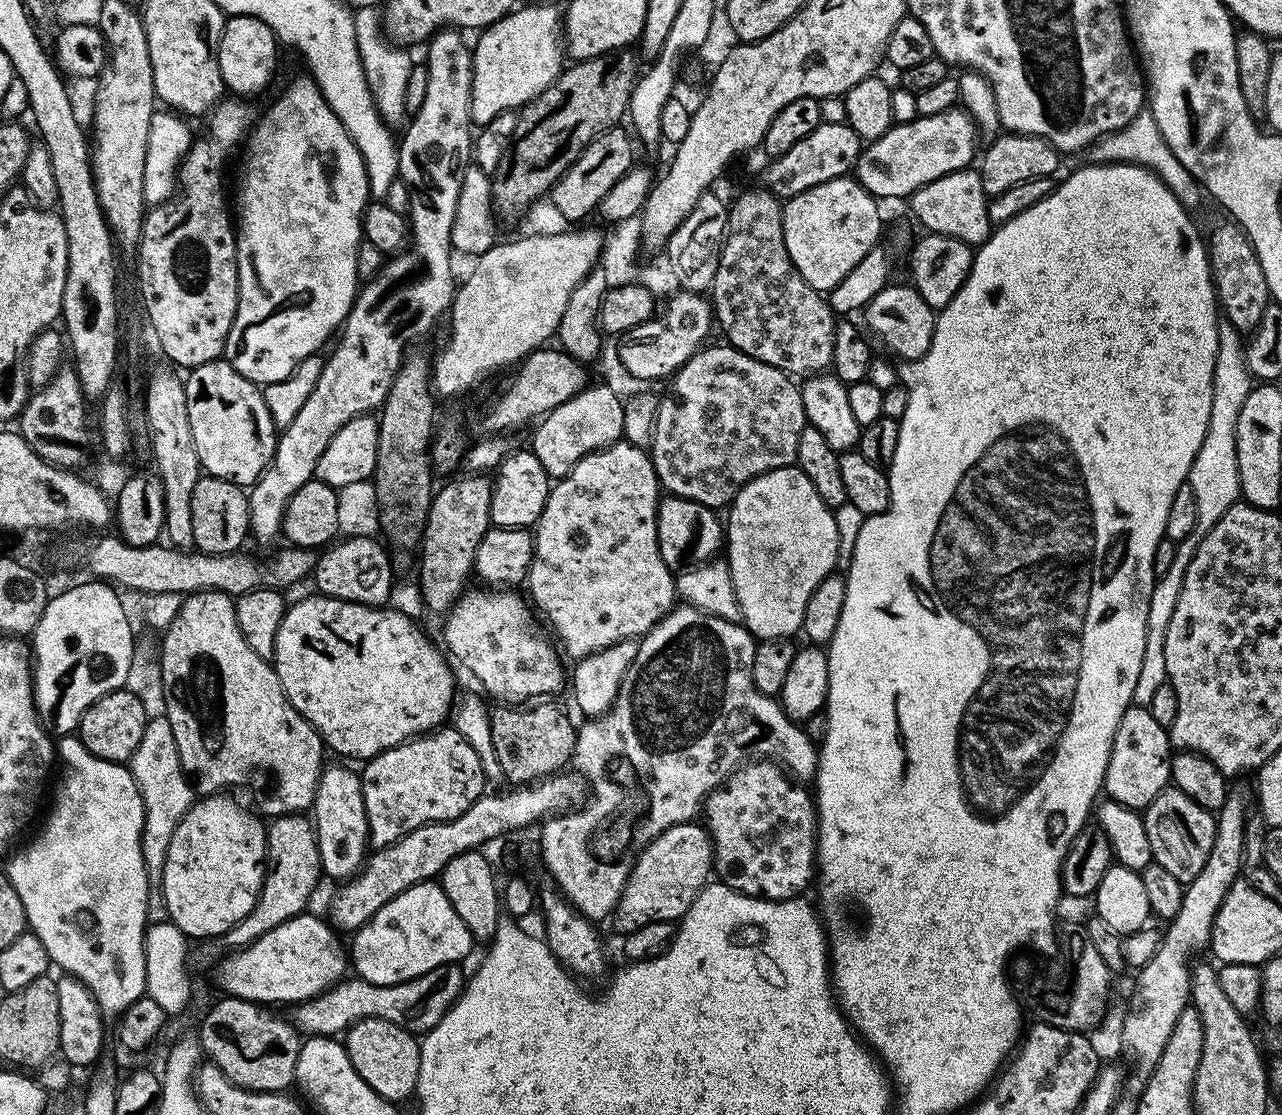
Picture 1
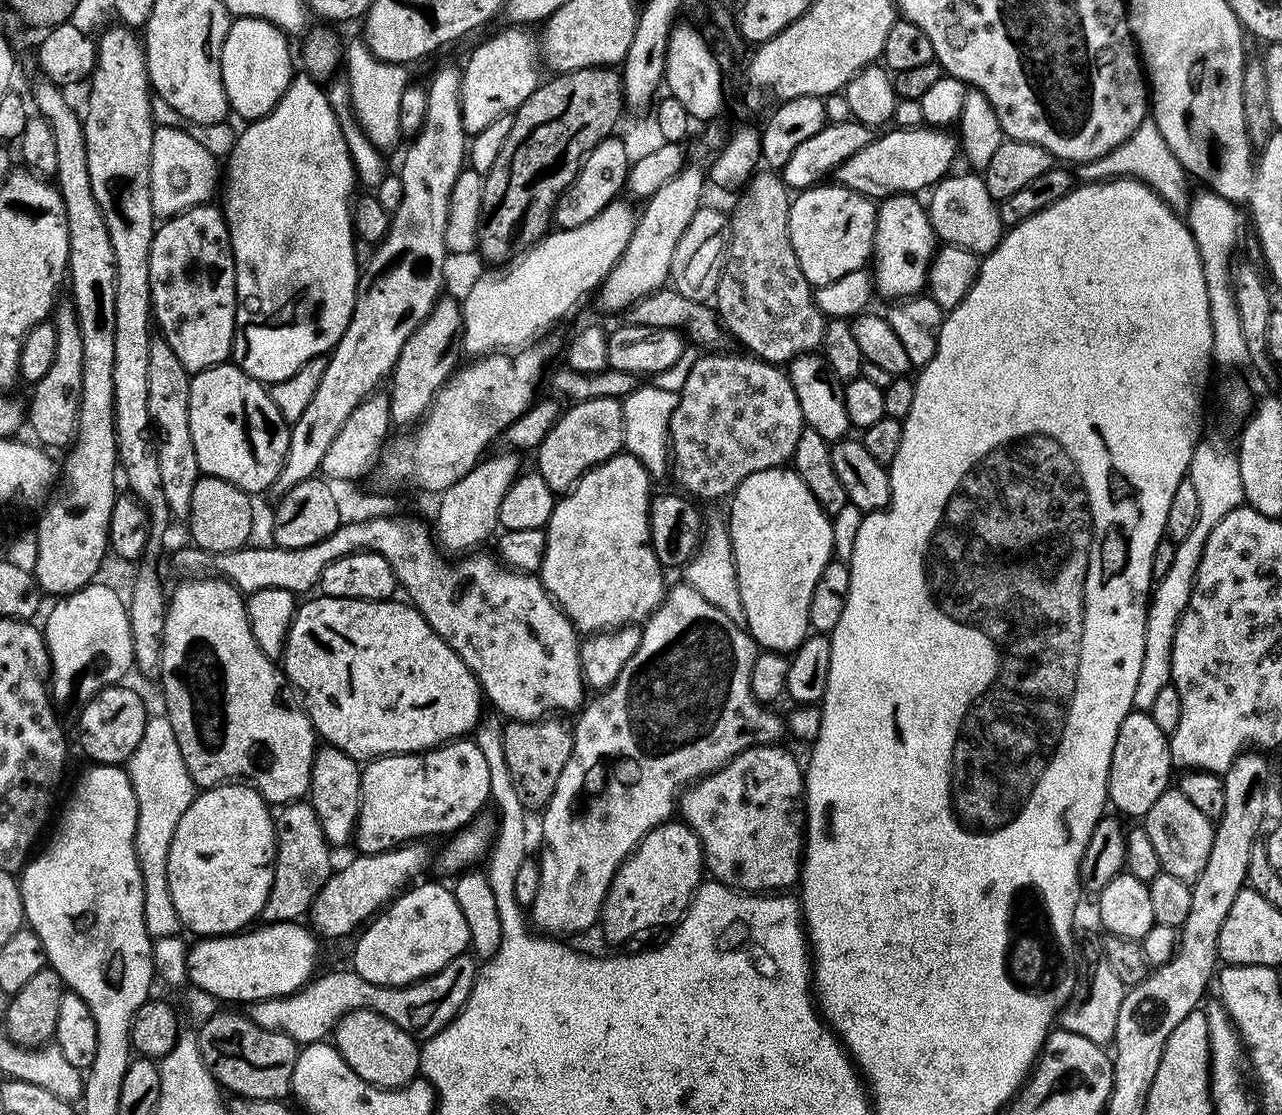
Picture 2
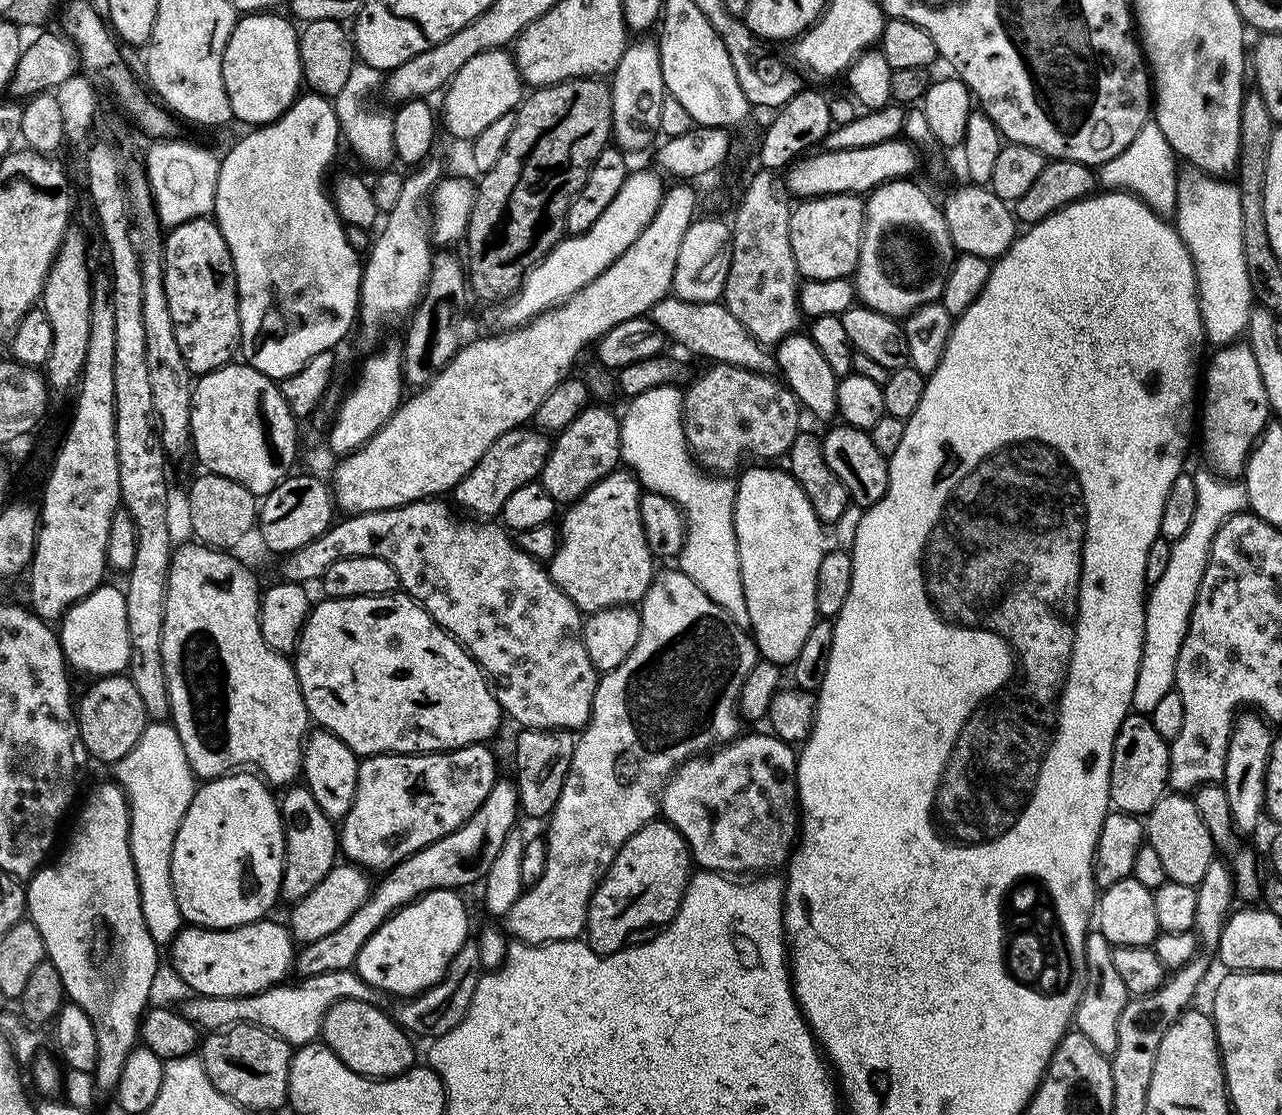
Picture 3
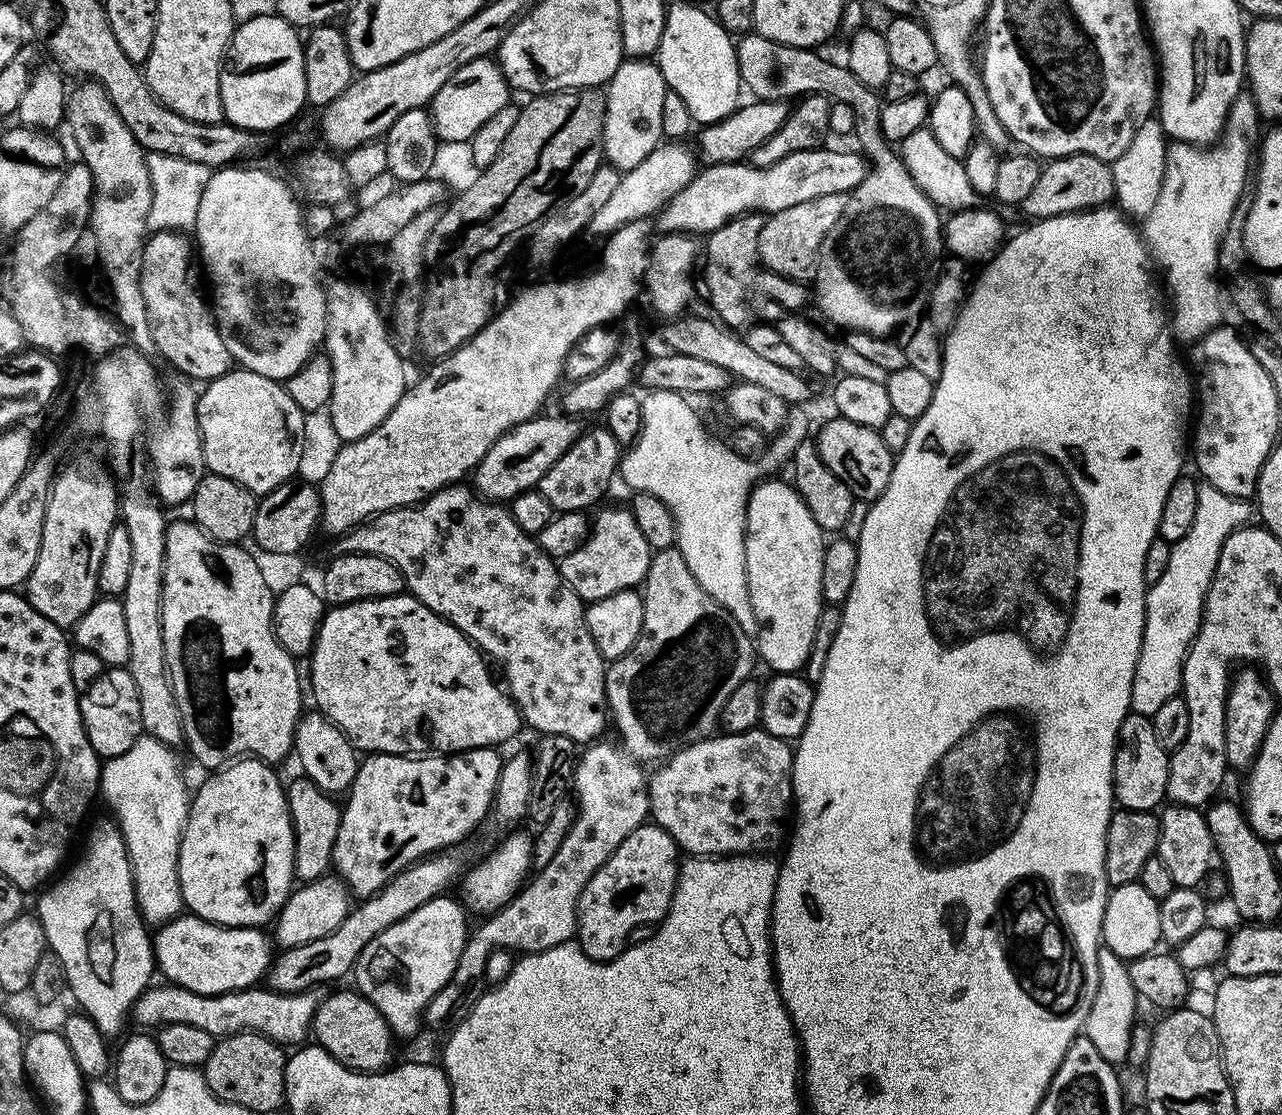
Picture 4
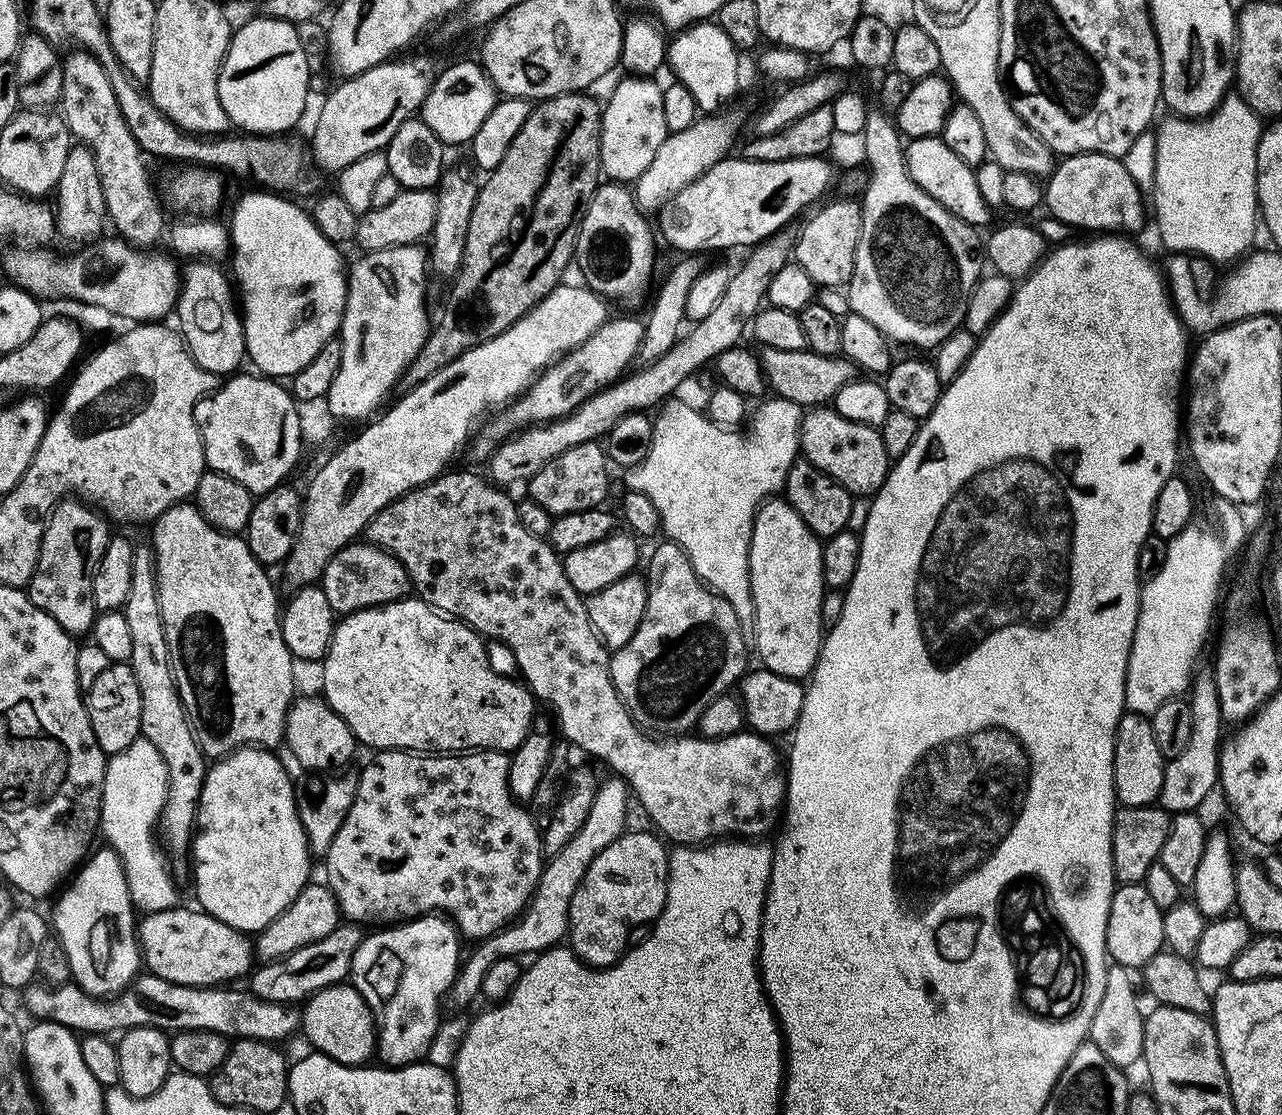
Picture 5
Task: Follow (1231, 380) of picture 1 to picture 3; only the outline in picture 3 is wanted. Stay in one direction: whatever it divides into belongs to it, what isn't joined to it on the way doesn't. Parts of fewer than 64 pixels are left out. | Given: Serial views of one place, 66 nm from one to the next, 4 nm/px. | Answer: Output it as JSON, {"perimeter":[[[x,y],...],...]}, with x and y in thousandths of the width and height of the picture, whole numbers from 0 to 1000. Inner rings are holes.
{"perimeter":[[[927,152],[919,163],[919,181],[916,204],[922,217],[927,222],[930,238],[933,243],[933,266],[936,269],[936,284],[939,290],[939,304],[945,310],[965,308],[973,299],[975,282],[978,275],[978,265],[975,246],[973,245],[972,229],[970,227],[969,183],[963,164],[955,160],[943,158],[935,152]],[[945,422],[934,422],[931,426],[931,439],[934,439],[934,455],[931,457],[931,468],[922,483],[914,485],[913,505],[906,514],[906,519],[898,525],[892,543],[892,578],[888,597],[888,608],[885,612],[882,638],[886,640],[898,640],[900,633],[910,622],[915,620],[917,612],[919,587],[925,572],[927,555],[931,547],[934,526],[938,526],[938,515],[944,500],[947,479],[963,461],[973,456],[973,444],[970,433],[961,429],[949,427]]]}

